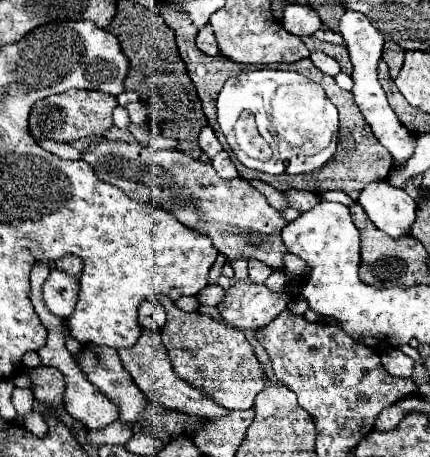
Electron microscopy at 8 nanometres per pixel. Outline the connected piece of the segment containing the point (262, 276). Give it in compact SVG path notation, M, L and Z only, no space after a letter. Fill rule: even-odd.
M250 258L250 260L248 260L248 272L250 272L250 280L254 280L254 282L260 282L260 284L262 284L262 282L272 274L272 268L264 266L260 260Z

